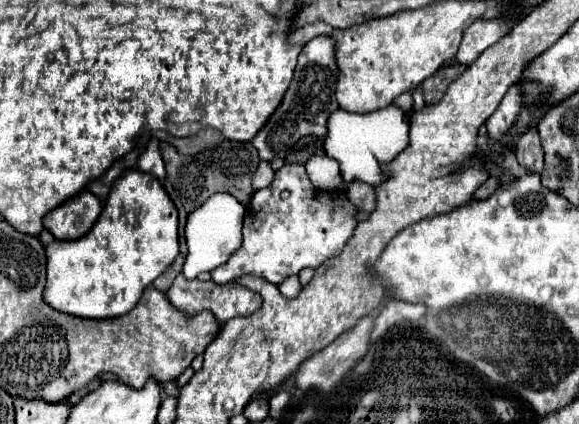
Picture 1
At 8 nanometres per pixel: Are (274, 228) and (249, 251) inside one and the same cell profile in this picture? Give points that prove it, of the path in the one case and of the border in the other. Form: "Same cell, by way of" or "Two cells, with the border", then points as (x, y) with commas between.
Same cell, by way of (271, 239)

